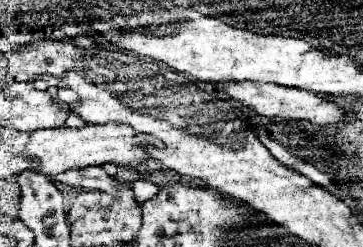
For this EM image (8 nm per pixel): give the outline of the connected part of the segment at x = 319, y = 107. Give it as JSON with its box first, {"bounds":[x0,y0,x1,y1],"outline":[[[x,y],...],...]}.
{"bounds":[223,84,345,126],"outline":[[[227,84],[223,86],[225,94],[239,100],[243,106],[255,110],[261,116],[267,118],[281,118],[281,120],[307,120],[315,126],[329,126],[337,124],[345,118],[345,112],[341,112],[341,106],[331,102],[325,96],[317,96],[313,92],[277,86],[277,84]]]}

